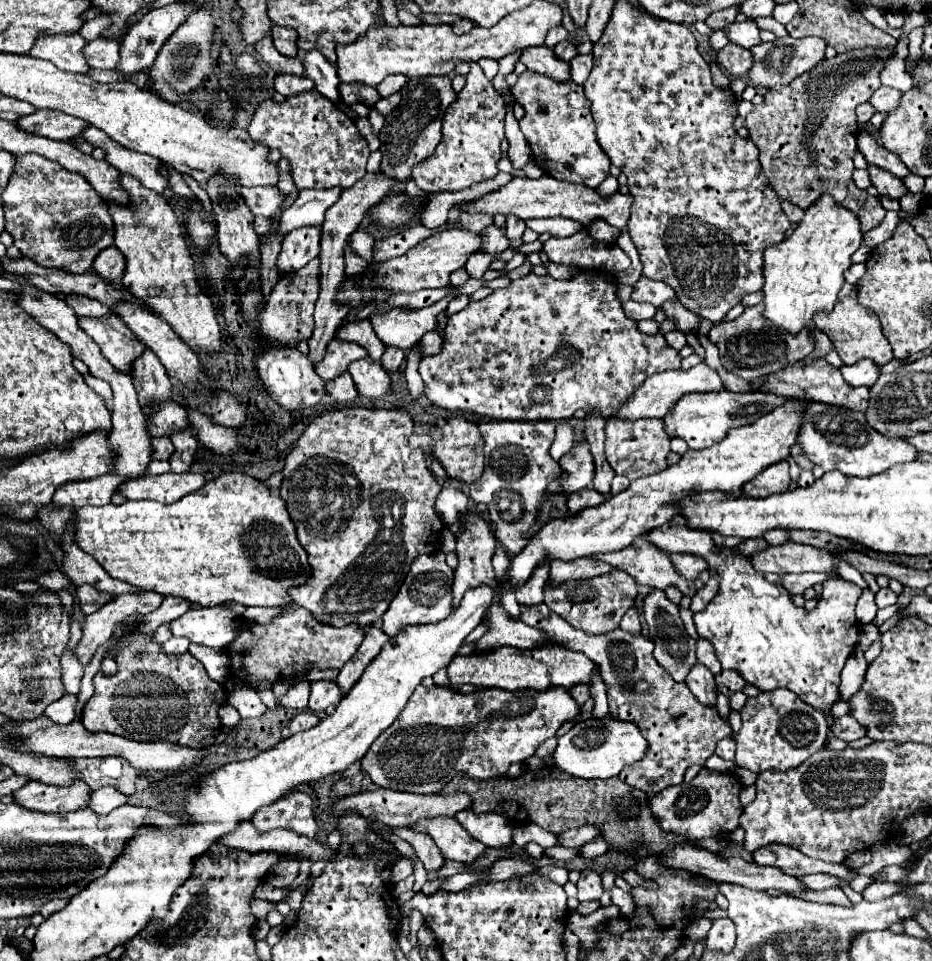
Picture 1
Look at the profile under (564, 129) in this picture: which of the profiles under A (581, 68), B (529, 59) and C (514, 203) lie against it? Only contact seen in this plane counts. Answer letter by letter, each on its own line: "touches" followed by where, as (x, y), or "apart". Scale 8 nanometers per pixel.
A: touches (575, 82)
B: touches (547, 75)
C: touches (569, 181)

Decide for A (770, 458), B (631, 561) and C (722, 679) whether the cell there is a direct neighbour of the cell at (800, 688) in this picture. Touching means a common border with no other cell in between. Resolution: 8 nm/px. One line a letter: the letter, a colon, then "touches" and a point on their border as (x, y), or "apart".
A: touches (654, 529)
B: touches (655, 546)
C: touches (738, 671)

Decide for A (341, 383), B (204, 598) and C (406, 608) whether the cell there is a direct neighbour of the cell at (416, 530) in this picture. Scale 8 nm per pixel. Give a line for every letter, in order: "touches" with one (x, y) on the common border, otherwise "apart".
A: touches (345, 405)
B: touches (300, 545)
C: touches (404, 579)

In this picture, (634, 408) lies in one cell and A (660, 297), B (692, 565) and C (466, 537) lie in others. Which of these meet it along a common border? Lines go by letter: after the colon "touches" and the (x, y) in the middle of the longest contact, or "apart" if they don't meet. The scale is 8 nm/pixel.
A: apart
B: apart
C: apart

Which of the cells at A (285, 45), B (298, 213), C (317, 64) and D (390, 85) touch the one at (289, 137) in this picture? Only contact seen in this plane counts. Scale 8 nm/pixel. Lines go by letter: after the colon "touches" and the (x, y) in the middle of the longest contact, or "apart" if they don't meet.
A: apart
B: touches (322, 188)
C: touches (324, 96)
D: apart

